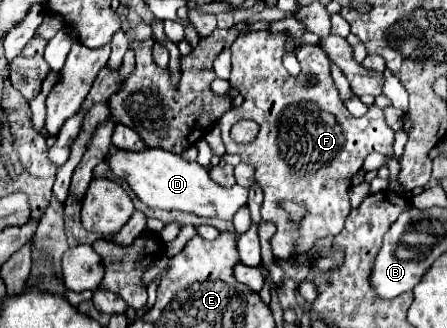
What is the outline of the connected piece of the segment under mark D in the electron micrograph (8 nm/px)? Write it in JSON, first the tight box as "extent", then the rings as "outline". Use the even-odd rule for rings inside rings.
{"extent":[104,149,248,219],"outline":[[[114,149],[114,151],[106,153],[104,161],[110,165],[110,171],[116,177],[128,181],[130,189],[148,207],[180,209],[180,211],[190,211],[190,213],[206,215],[206,217],[232,219],[234,213],[248,201],[246,187],[234,185],[230,189],[224,189],[210,179],[210,175],[204,167],[200,167],[198,163],[186,163],[180,155],[168,153],[164,149],[144,149],[144,151],[136,151],[136,153],[124,151],[124,149]]]}

